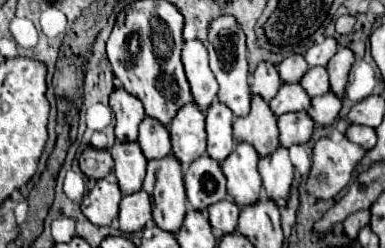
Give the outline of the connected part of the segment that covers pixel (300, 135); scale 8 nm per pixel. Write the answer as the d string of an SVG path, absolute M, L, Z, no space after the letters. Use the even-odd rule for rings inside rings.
M286 113L278 119L278 129L280 129L280 145L290 149L292 145L302 145L308 143L314 131L314 121L308 117L308 113Z

